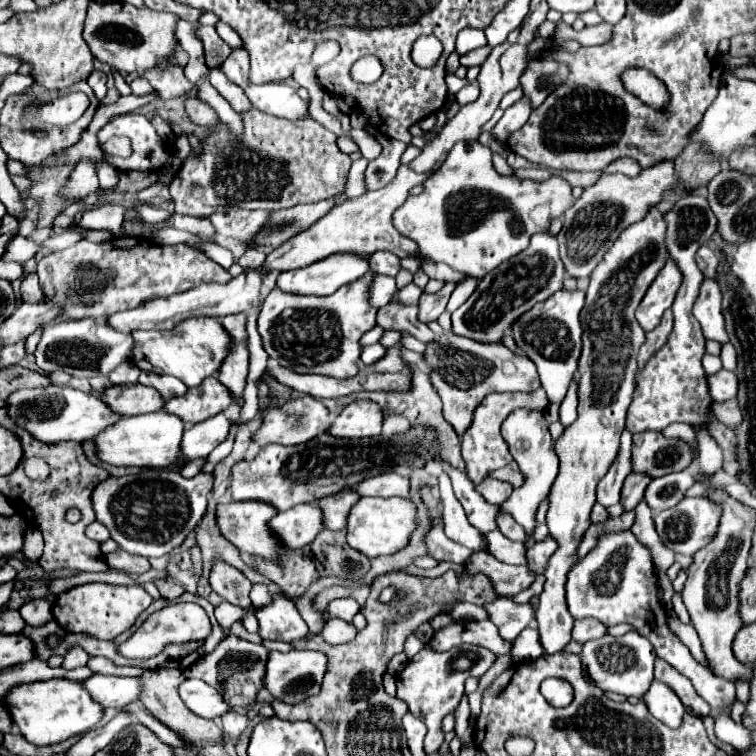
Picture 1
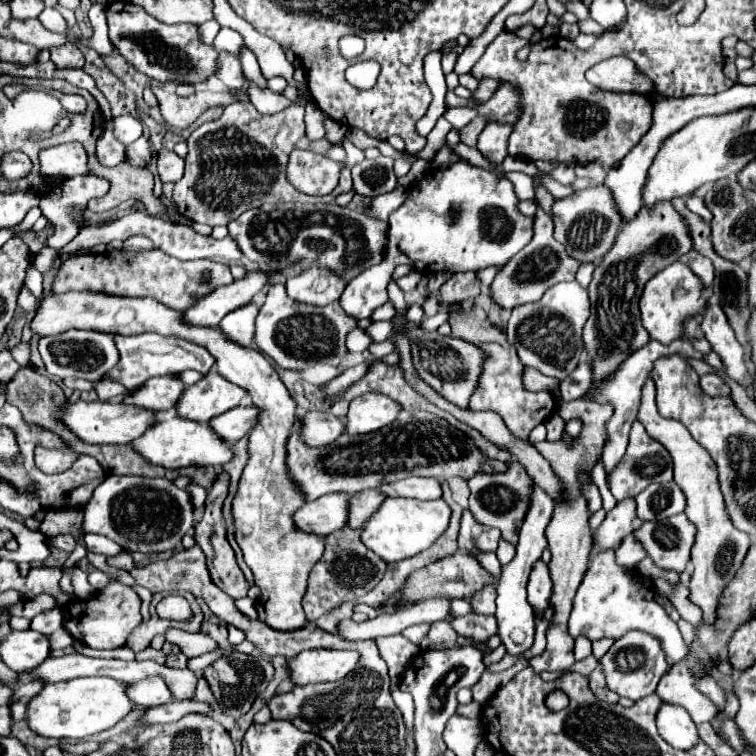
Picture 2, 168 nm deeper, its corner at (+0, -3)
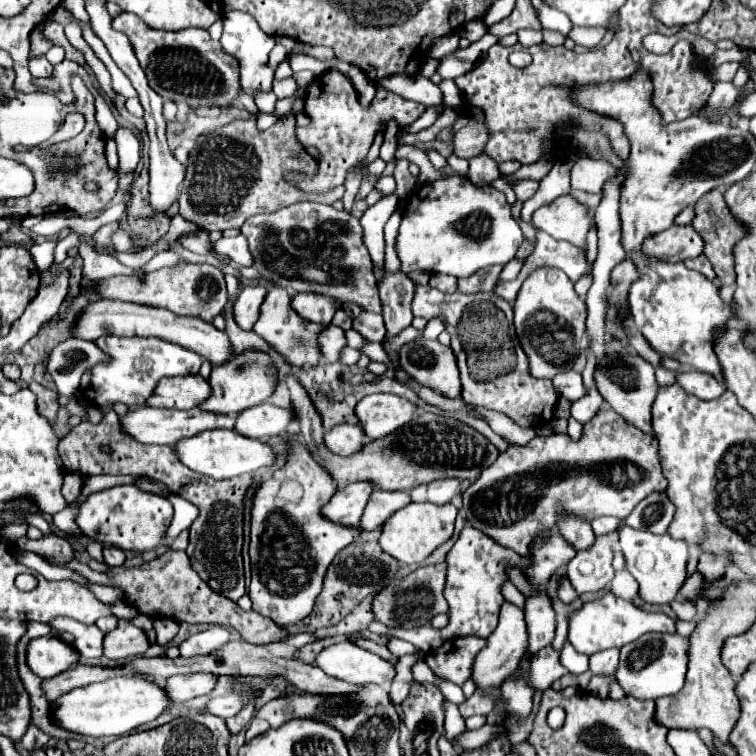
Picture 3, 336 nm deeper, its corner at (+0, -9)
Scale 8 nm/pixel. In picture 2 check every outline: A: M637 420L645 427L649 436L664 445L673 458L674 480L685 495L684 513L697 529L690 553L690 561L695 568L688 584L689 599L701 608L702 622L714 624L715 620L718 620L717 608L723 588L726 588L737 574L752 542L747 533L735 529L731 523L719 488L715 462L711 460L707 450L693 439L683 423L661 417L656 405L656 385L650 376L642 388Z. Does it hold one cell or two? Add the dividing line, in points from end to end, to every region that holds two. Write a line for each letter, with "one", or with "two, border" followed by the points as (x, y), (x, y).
A: one

